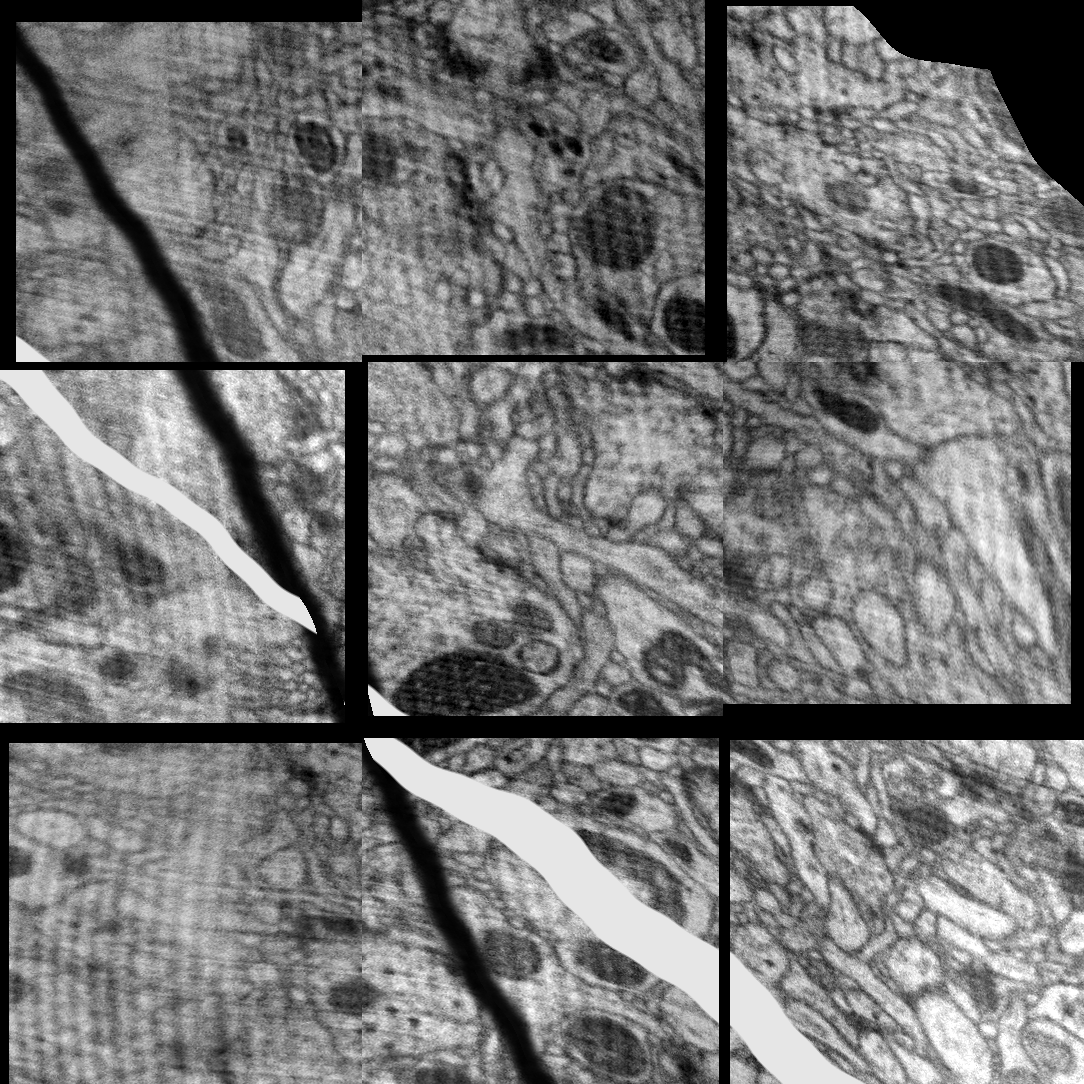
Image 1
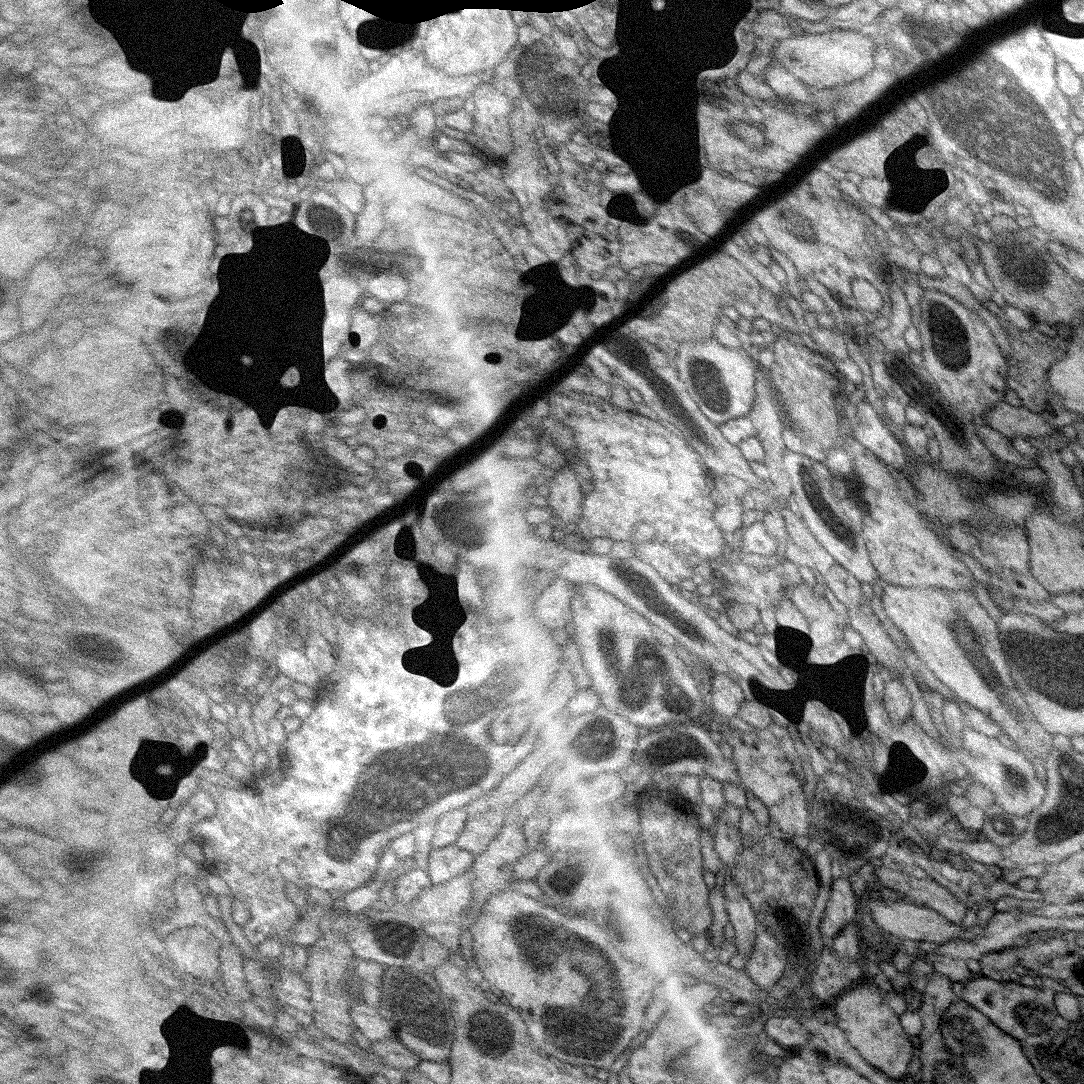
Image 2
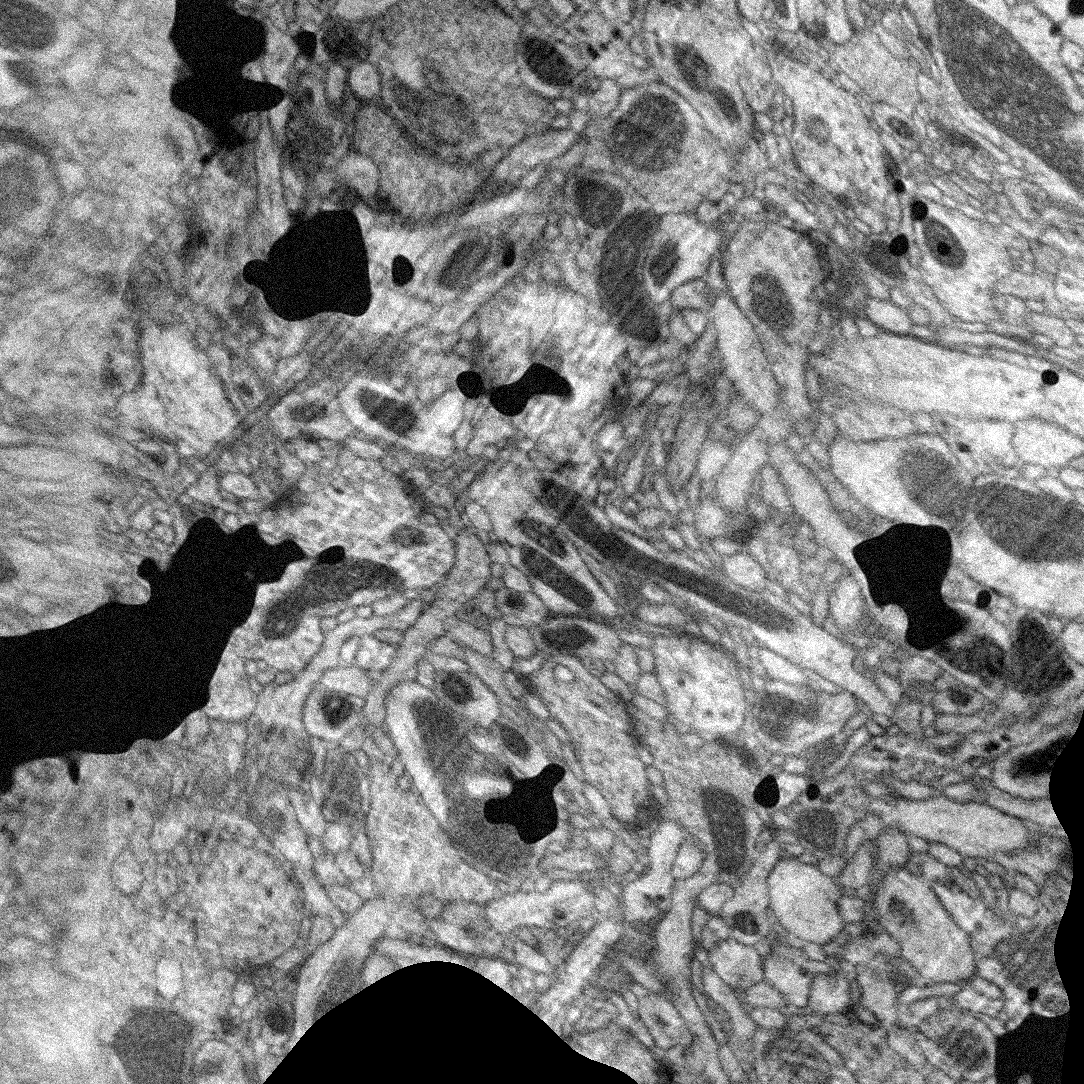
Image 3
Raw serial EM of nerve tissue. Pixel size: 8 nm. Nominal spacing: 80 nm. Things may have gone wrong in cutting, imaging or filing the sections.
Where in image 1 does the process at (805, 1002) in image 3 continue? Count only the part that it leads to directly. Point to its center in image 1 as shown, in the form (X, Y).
(923, 1073)

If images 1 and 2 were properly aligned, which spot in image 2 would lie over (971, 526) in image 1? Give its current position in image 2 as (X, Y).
(936, 661)

